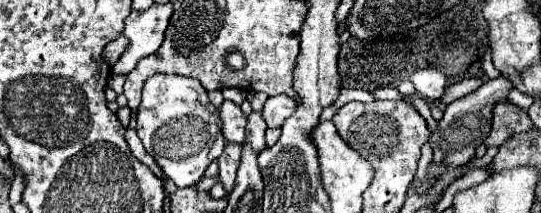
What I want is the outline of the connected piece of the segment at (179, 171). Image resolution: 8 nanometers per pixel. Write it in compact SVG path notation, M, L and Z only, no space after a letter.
M156 73L146 79L136 131L144 143L144 149L164 169L164 177L172 179L178 187L198 183L210 161L222 155L226 143L222 137L218 109L210 103L206 89L196 79L182 75Z

